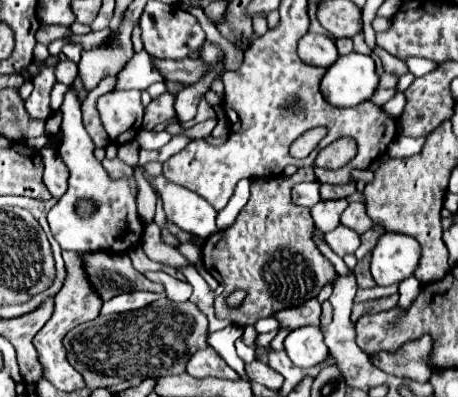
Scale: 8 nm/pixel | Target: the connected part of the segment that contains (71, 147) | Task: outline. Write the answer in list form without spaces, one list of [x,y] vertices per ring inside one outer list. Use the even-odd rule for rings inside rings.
[[[73,86],[67,88],[67,94],[61,104],[63,112],[63,140],[59,144],[59,156],[67,164],[71,178],[69,190],[65,196],[49,210],[47,222],[51,226],[53,238],[59,242],[63,250],[85,250],[85,252],[125,252],[141,240],[143,224],[139,220],[135,208],[135,178],[121,178],[111,180],[101,162],[93,156],[93,142],[83,128],[81,120],[81,100]],[[77,198],[91,198],[97,204],[97,212],[89,218],[79,218],[75,214],[75,200]],[[125,236],[125,240],[121,240]]]

